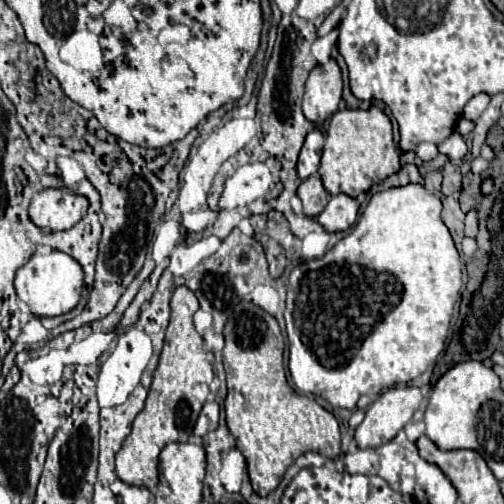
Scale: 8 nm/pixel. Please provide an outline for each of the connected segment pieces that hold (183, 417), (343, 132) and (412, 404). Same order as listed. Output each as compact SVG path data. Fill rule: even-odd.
M178 286L170 300L172 318L166 330L160 362L154 372L154 380L146 398L144 410L136 416L130 436L124 440L116 454L116 474L124 484L146 486L154 490L158 486L158 454L170 442L188 442L194 430L194 422L208 400L208 382L212 382L212 364L204 352L204 340L196 332L192 316L198 310L198 300L186 286Z
M372 106L368 110L340 110L330 118L326 132L326 144L320 158L320 180L328 194L346 194L356 198L362 192L368 192L372 184L382 182L384 178L400 170L400 154L394 146L392 124L388 116Z
M396 386L380 394L356 428L354 440L358 448L374 448L390 442L420 408L420 402L422 394L416 386Z

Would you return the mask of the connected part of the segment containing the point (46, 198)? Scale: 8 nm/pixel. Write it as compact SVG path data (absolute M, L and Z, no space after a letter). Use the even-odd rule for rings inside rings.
M46 188L32 198L28 216L38 228L60 232L80 222L86 210L88 210L88 200L84 200L84 196L76 196L68 190Z

